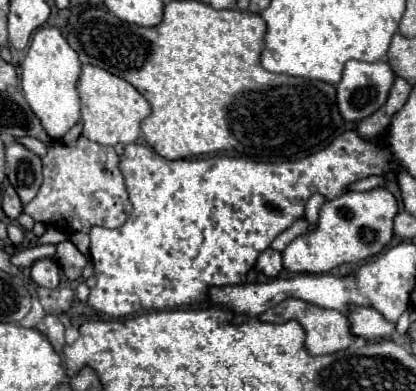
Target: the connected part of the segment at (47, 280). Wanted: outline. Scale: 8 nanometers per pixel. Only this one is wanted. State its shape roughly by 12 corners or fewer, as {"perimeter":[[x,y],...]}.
{"perimeter":[[54,260],[32,264],[32,280],[44,288],[56,288],[60,270]]}

